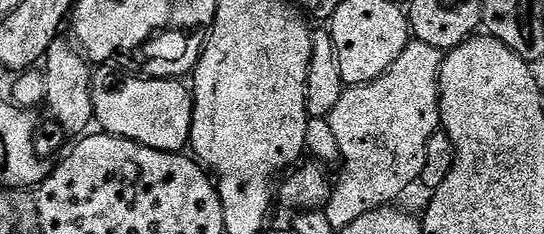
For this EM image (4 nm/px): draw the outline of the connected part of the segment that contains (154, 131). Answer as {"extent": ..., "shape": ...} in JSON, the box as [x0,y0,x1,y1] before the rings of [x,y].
{"extent":[92,65,192,153],"shape":[[[104,65],[99,68],[92,76],[92,110],[94,112],[95,122],[100,123],[99,130],[101,132],[107,133],[109,135],[117,135],[118,137],[122,137],[123,139],[129,139],[130,141],[134,141],[135,143],[141,143],[142,145],[146,145],[150,149],[158,149],[159,151],[174,151],[177,153],[183,152],[185,148],[189,146],[191,137],[192,137],[192,93],[191,90],[187,86],[184,87],[179,78],[149,78],[145,77],[140,73],[118,73],[120,75],[115,75],[114,72],[111,71],[111,66]]]}

